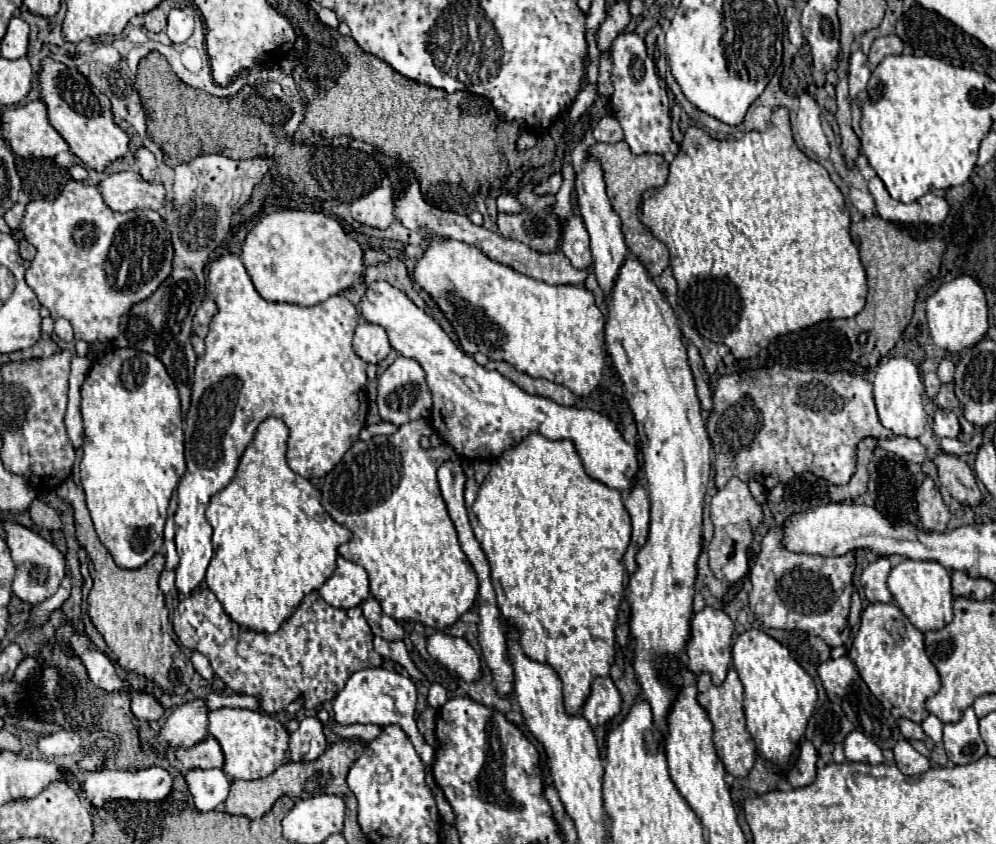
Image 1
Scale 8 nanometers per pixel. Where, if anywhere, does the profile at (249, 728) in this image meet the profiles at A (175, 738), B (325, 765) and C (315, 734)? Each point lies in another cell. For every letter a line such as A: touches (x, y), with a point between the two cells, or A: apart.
A: touches (208, 722)
B: touches (258, 778)
C: touches (287, 747)

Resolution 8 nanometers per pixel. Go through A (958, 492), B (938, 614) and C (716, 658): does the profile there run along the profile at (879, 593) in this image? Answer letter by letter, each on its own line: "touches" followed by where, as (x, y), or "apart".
A: apart
B: touches (887, 586)
C: apart

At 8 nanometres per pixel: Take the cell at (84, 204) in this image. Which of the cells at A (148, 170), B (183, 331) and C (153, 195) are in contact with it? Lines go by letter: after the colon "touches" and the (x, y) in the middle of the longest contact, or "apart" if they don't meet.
A: apart
B: touches (142, 300)
C: touches (122, 212)

